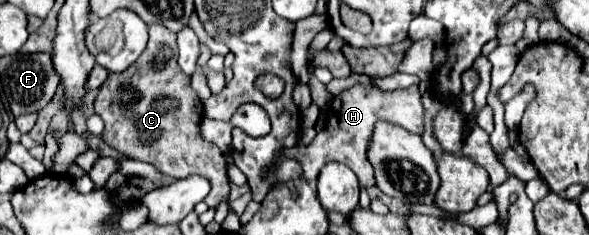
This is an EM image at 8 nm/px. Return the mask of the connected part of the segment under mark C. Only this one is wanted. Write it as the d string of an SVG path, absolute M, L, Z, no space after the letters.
M150 25L146 51L132 67L126 69L126 73L110 73L94 101L96 113L106 123L102 139L110 147L126 153L130 159L154 165L168 177L206 177L212 191L204 202L209 207L216 207L230 193L224 157L216 145L200 137L198 125L202 119L202 101L196 91L192 91L188 75L180 71L176 61L176 35L162 25Z

